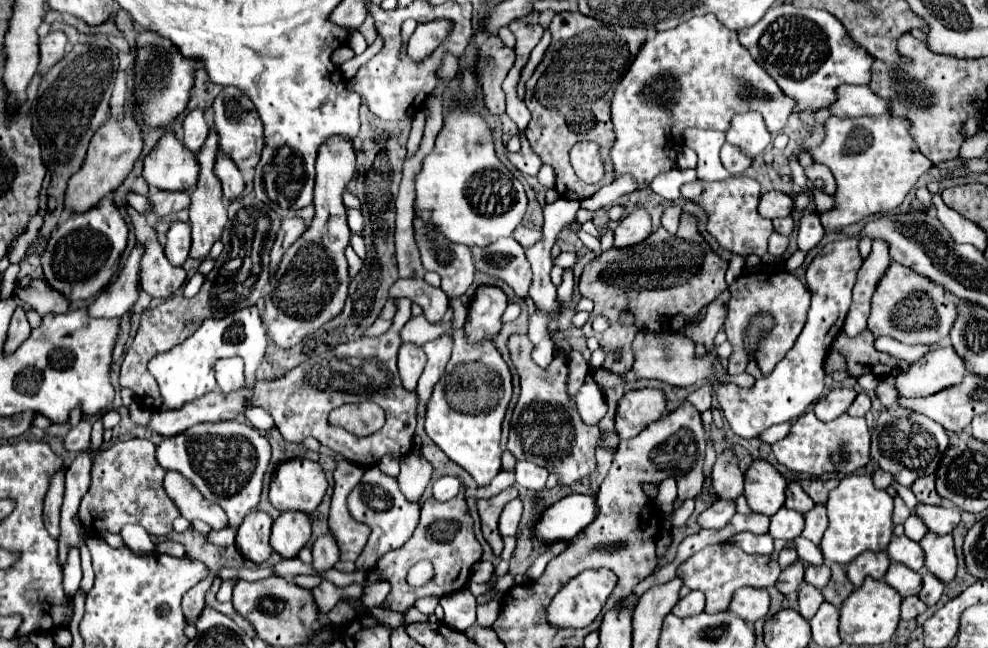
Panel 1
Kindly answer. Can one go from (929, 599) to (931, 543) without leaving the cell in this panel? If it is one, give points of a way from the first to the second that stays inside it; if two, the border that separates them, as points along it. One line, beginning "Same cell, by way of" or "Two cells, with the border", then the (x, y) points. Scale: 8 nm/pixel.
Two cells, with the border (924, 571), (930, 572), (932, 575), (935, 575), (941, 582), (944, 582), (945, 584)

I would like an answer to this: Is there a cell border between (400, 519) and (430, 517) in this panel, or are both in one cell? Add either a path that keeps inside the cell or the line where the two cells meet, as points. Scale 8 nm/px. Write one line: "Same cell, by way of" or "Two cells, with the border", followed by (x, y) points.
Two cells, with the border (372, 571), (378, 564), (378, 561), (388, 551), (399, 549), (410, 539), (419, 523), (420, 503)

